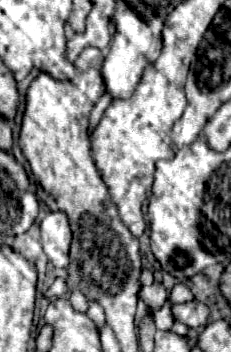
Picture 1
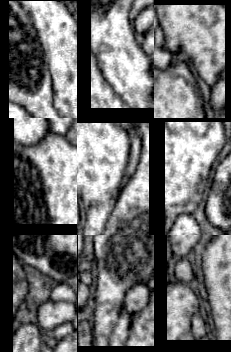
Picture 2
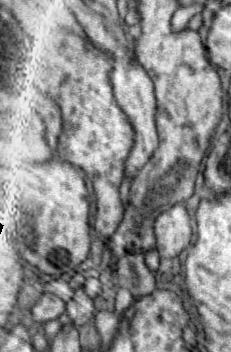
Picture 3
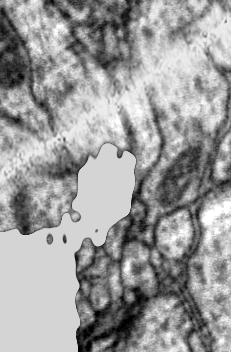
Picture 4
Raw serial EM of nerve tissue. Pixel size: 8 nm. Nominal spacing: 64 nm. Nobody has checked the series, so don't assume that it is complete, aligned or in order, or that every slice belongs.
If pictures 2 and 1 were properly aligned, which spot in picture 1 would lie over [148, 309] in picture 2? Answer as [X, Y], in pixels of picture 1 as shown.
[83, 316]

